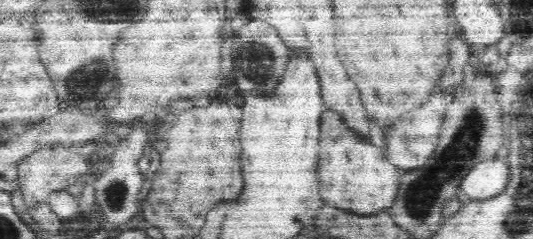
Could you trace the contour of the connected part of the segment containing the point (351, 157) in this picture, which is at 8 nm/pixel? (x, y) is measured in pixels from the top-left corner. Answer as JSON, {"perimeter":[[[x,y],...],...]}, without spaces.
{"perimeter":[[[335,113],[325,115],[319,143],[321,151],[327,155],[327,161],[319,161],[321,197],[325,203],[341,209],[351,209],[357,215],[369,216],[385,212],[395,205],[403,171],[396,165],[391,165],[377,147],[357,141],[357,137],[353,137],[353,133],[341,123]]]}

